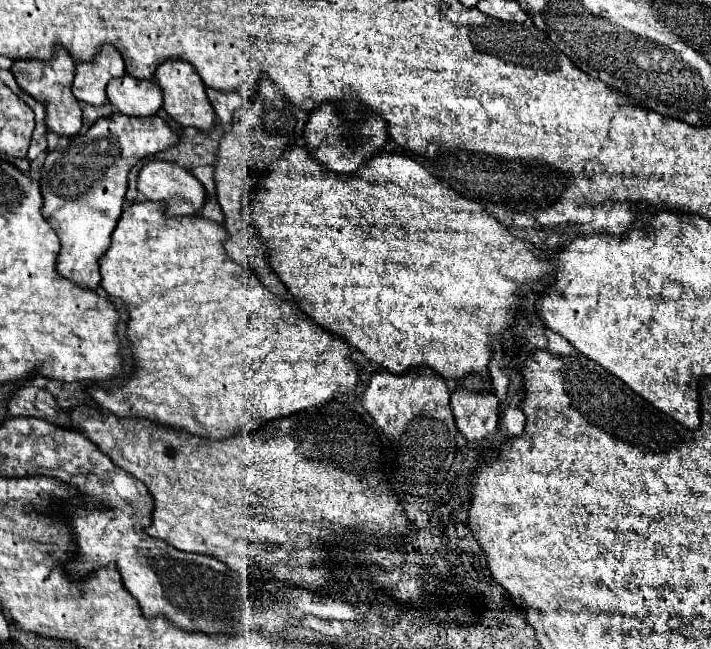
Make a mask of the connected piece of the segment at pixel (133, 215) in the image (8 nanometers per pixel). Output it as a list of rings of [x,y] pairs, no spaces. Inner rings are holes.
[[[134,202],[122,212],[112,232],[110,250],[100,258],[100,286],[109,297],[120,298],[126,304],[134,372],[122,386],[88,390],[92,400],[114,416],[148,418],[206,438],[234,436],[248,422],[264,424],[306,408],[310,410],[304,414],[316,412],[314,424],[318,424],[318,428],[322,426],[322,444],[342,438],[354,440],[348,442],[348,446],[370,446],[356,440],[386,438],[372,416],[362,408],[360,396],[352,392],[358,382],[358,370],[350,356],[352,348],[348,342],[326,334],[314,320],[300,316],[292,300],[282,302],[264,288],[256,274],[228,260],[224,250],[226,236],[228,232],[222,224],[200,216],[166,218],[164,204],[156,202]],[[334,392],[346,392],[346,396],[334,398]]]

